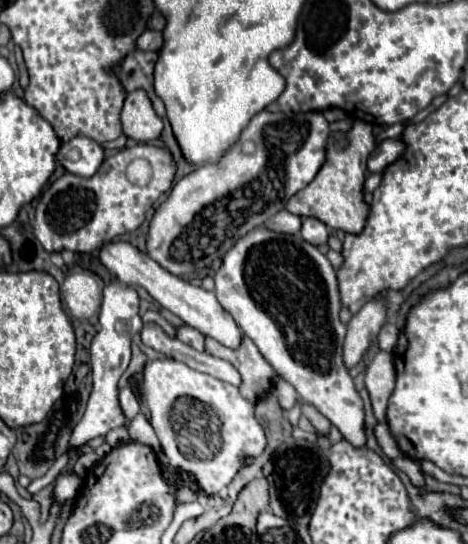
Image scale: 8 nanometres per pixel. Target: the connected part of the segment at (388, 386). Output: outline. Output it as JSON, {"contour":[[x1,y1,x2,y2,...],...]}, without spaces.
{"contour":[[384,351,374,355,370,365,366,367,364,381,370,393,372,409,374,409,378,423,386,423,386,405,396,383,396,369,394,369,392,355,386,355]]}

